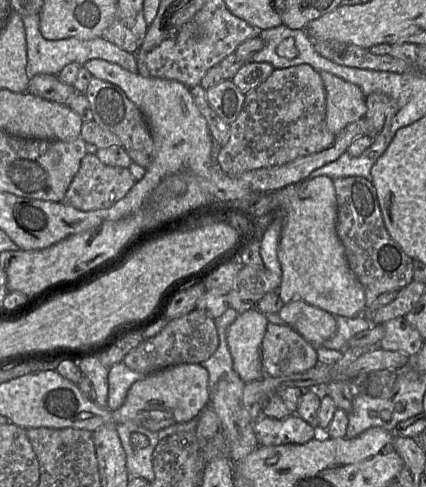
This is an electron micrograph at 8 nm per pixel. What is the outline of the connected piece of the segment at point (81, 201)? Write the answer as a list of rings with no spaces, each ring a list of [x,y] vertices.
[[[87,153],[81,160],[80,168],[62,202],[82,211],[108,208],[122,199],[135,183],[136,178],[129,168],[106,165],[99,160],[95,153]]]

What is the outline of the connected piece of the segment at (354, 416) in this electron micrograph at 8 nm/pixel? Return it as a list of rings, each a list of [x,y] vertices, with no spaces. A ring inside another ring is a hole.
[[[356,393],[352,410],[348,413],[347,438],[354,438],[372,427],[370,417],[378,416],[376,409],[384,408],[384,400],[365,393]]]

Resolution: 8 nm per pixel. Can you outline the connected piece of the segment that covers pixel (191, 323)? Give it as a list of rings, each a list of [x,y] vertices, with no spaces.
[[[196,308],[185,316],[168,321],[157,335],[145,339],[130,351],[122,363],[133,371],[149,375],[177,364],[201,364],[213,355],[219,343],[215,320]]]

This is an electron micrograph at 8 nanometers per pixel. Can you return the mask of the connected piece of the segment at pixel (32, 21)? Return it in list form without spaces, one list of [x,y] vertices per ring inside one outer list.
[[[40,13],[23,17],[23,22],[27,42],[27,72],[30,76],[37,74],[52,74],[57,76],[70,63],[77,63],[83,67],[86,62],[92,59],[103,59],[113,62],[132,73],[138,73],[136,56],[121,49],[104,37],[92,40],[81,40],[74,37],[61,40],[47,40],[40,32]]]

